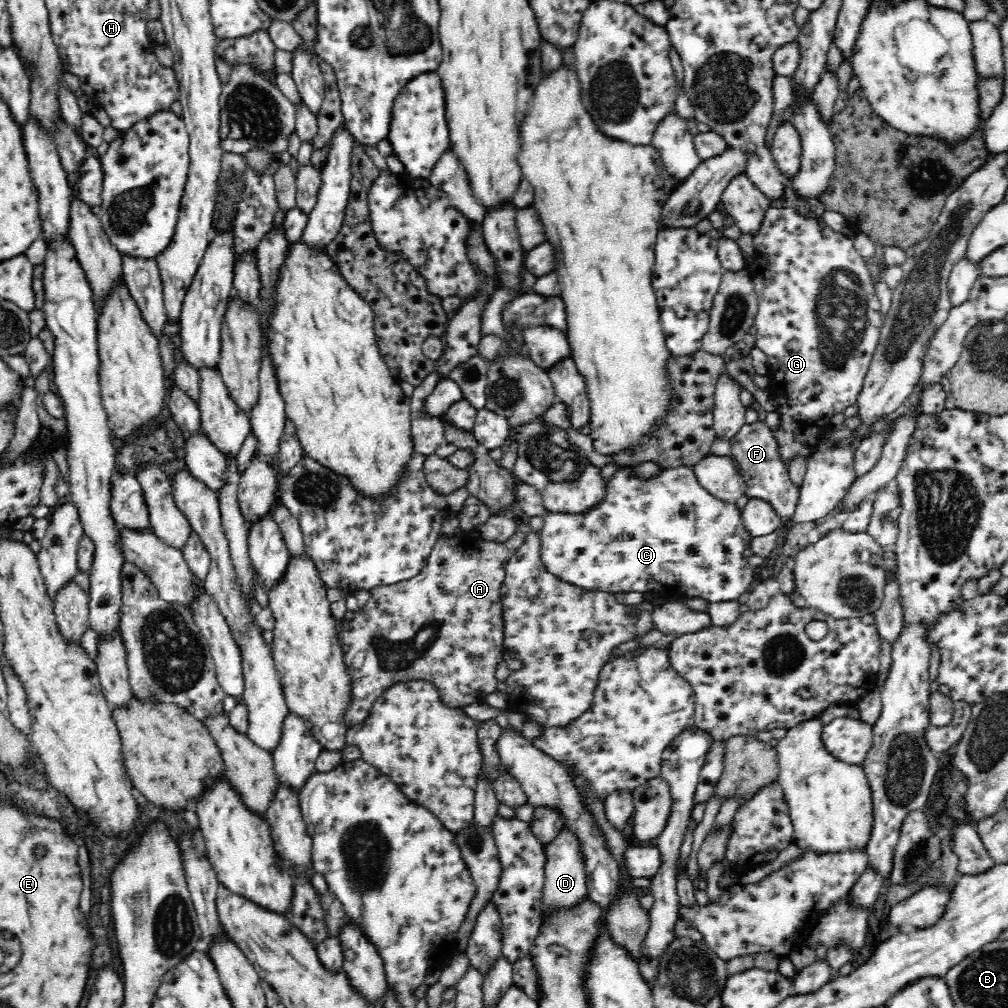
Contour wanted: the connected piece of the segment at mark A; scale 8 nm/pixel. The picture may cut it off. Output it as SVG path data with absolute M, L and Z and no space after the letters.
M519 527L506 542L492 542L482 540L482 542L474 542L474 558L470 554L470 548L468 548L468 540L470 538L464 538L458 540L458 538L440 537L431 550L430 556L428 556L426 564L422 567L422 570L416 576L410 578L410 580L396 582L389 585L378 585L374 588L370 588L368 592L370 597L366 604L353 612L353 618L349 621L342 619L342 630L338 634L339 643L342 645L342 652L344 653L343 661L345 662L349 676L352 678L352 702L350 702L350 708L346 712L346 725L348 728L354 727L359 723L362 723L365 719L369 718L370 710L377 702L377 698L380 697L390 686L393 686L398 682L409 682L410 680L430 680L436 689L440 691L440 697L442 697L442 703L448 707L464 707L470 706L475 703L485 703L489 694L496 693L496 685L499 680L495 678L496 666L502 661L502 640L504 633L504 621L502 621L502 603L500 603L500 586L502 586L502 580L504 580L504 570L506 563L517 553L517 550L523 545L527 535L527 529Z

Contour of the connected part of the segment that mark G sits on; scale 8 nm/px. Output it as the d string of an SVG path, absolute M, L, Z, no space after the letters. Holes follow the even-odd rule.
M770 207L760 232L754 236L754 248L753 261L758 263L760 274L751 278L757 294L758 310L749 333L756 337L755 347L767 356L770 387L777 408L781 411L778 415L780 424L772 429L772 435L778 443L780 459L790 470L790 463L796 457L802 457L807 462L807 458L816 451L827 451L845 443L844 440L830 439L823 430L831 428L831 417L857 404L879 344L882 326L880 301L876 297L867 262L854 249L851 236L834 232L821 217L806 218L792 208ZM792 422L797 423L798 429L790 430Z

